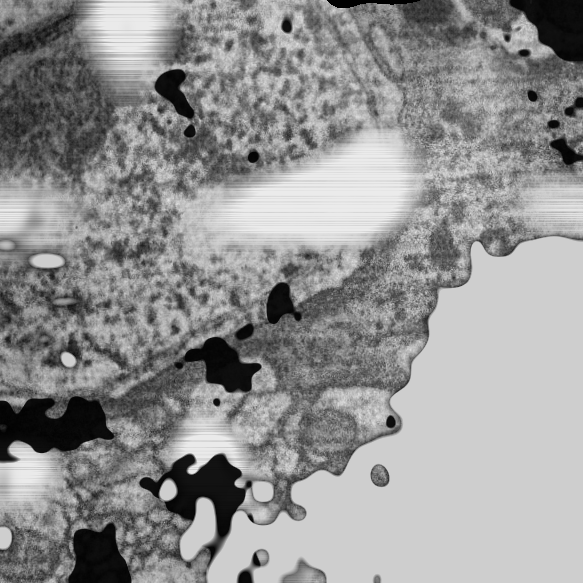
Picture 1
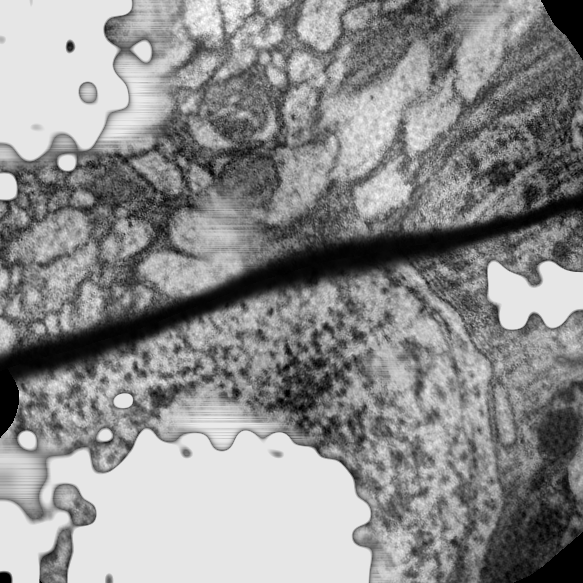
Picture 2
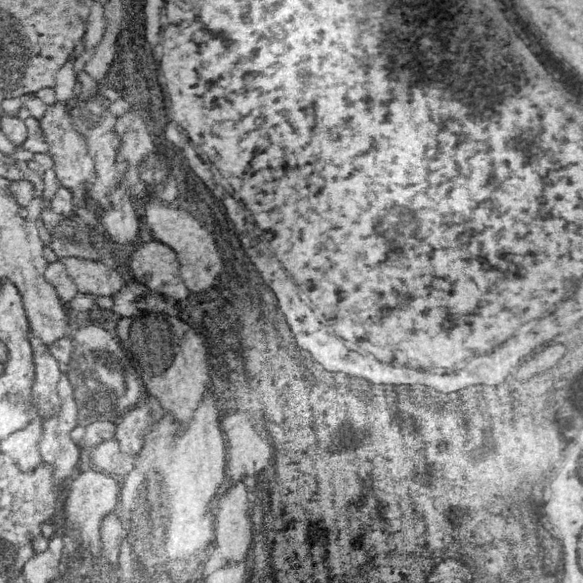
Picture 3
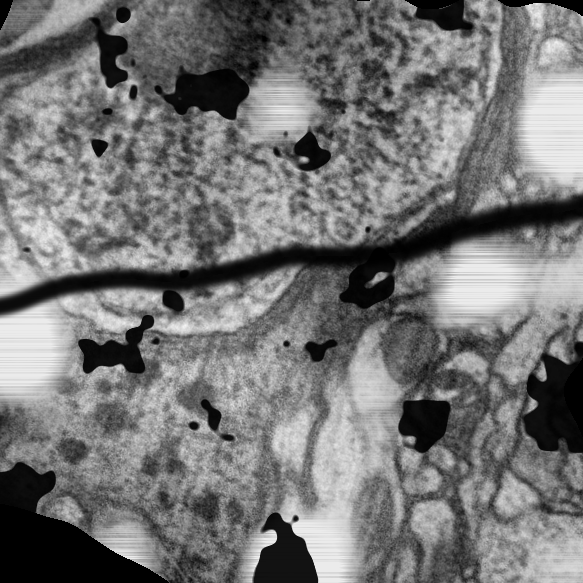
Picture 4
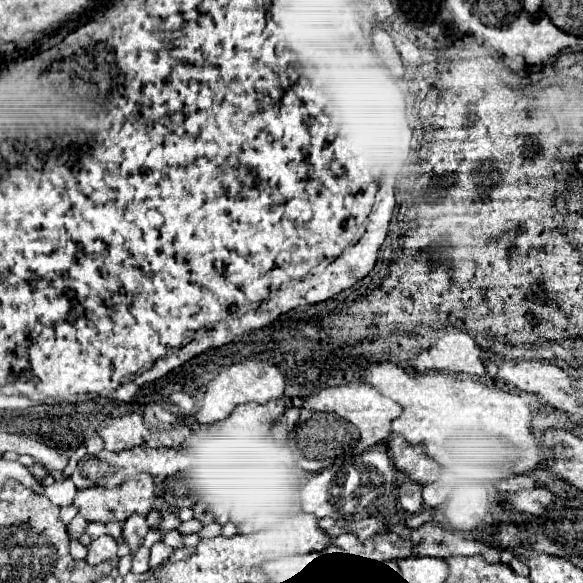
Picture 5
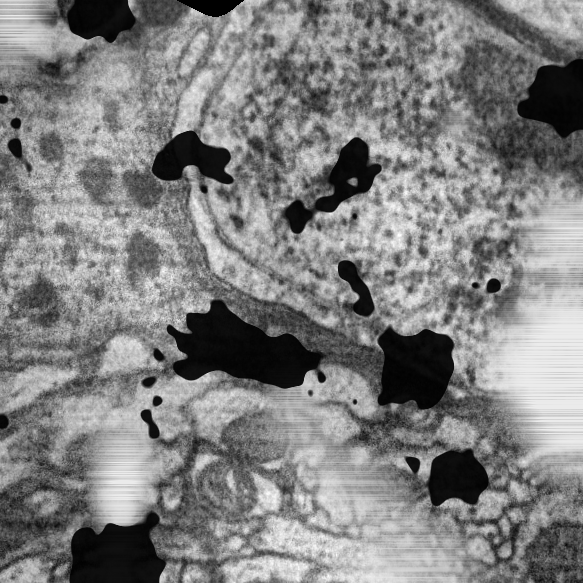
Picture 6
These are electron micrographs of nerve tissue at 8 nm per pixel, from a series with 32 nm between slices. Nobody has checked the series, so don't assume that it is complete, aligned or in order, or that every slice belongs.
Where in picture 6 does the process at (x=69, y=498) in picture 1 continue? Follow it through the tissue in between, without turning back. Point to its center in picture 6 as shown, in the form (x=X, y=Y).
(x=522, y=493)

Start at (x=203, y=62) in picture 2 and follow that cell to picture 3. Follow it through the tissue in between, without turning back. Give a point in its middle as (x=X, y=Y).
(x=47, y=373)

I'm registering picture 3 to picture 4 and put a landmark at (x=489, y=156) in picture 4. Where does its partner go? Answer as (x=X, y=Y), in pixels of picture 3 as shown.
(x=141, y=92)

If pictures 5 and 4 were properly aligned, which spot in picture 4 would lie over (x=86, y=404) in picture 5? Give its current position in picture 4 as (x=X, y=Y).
(x=472, y=161)

